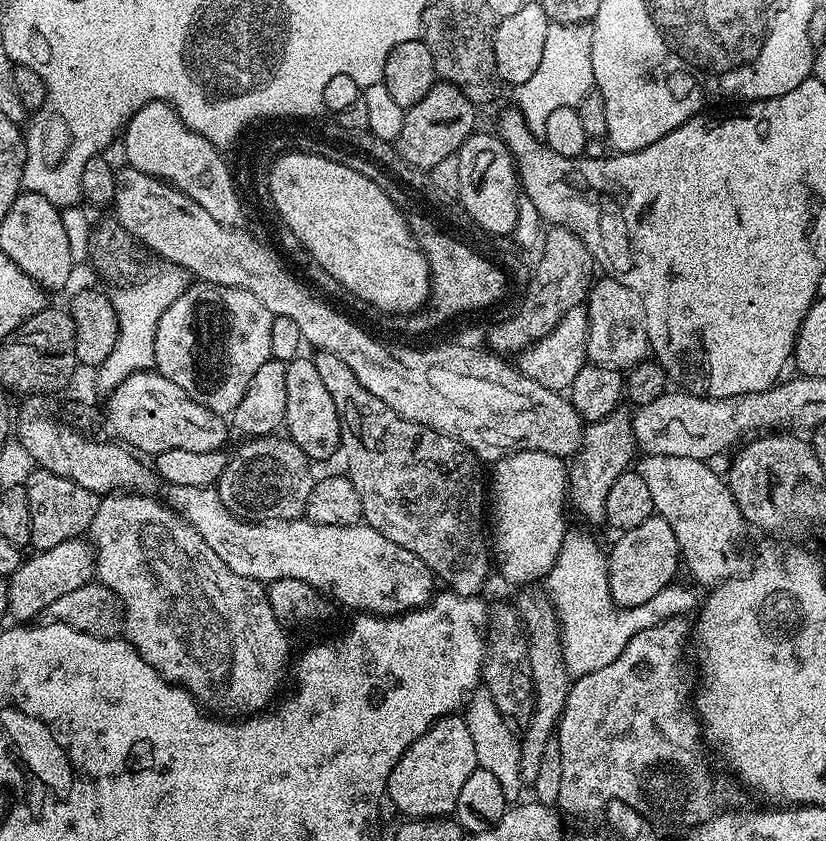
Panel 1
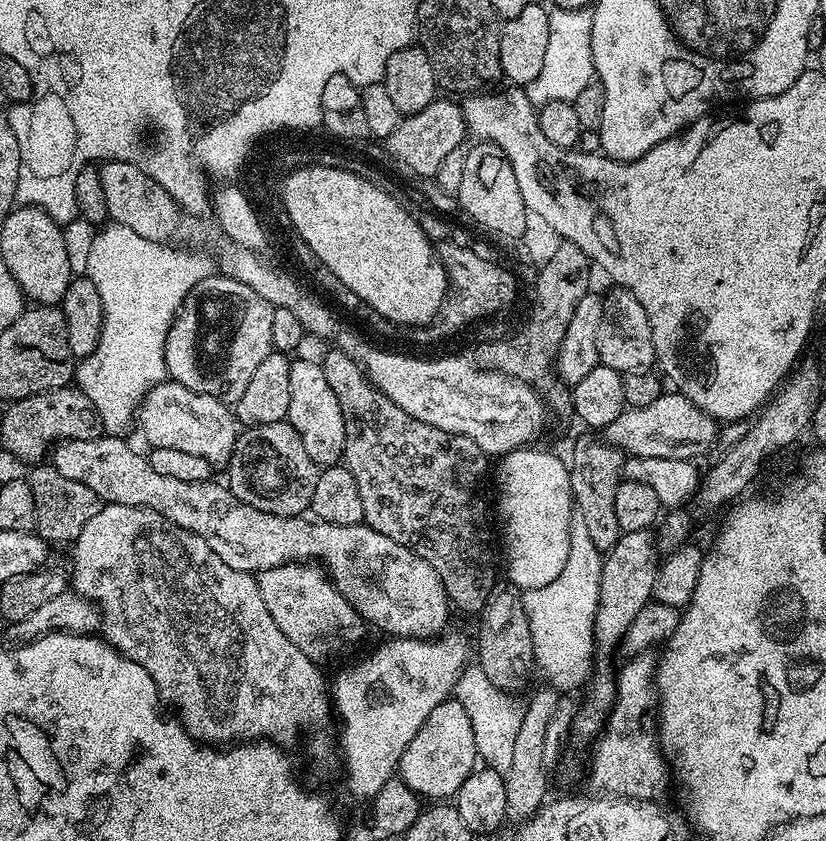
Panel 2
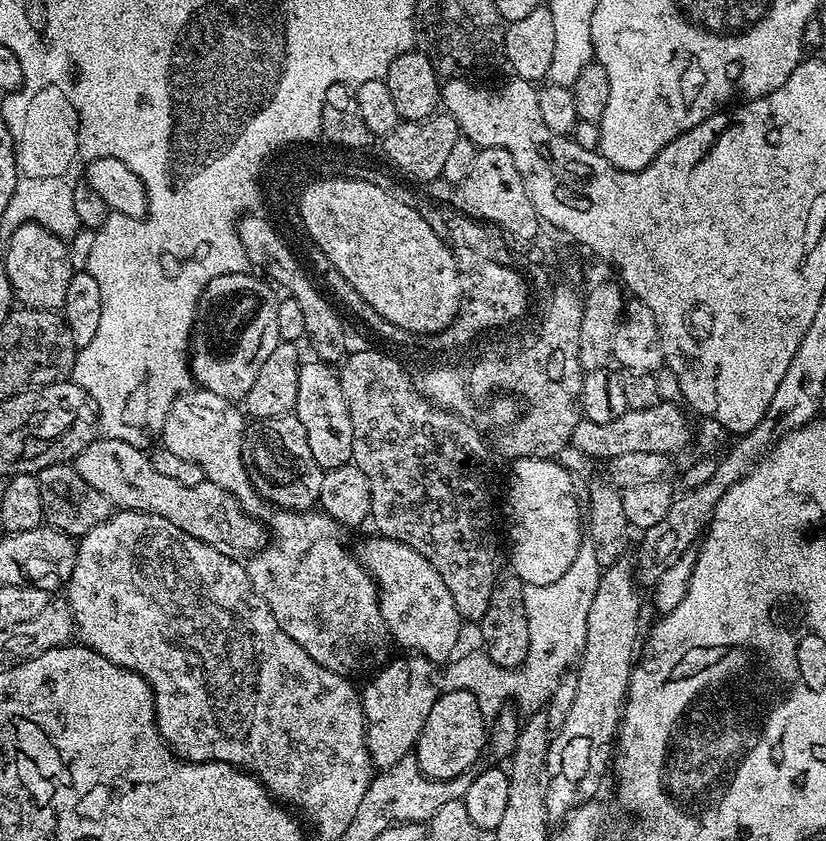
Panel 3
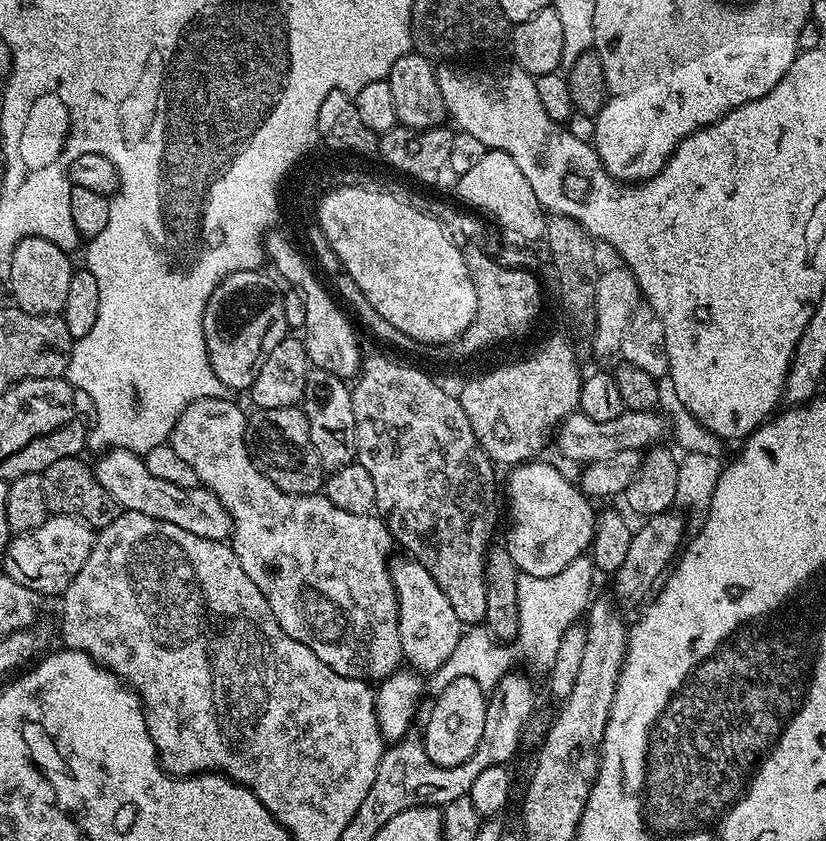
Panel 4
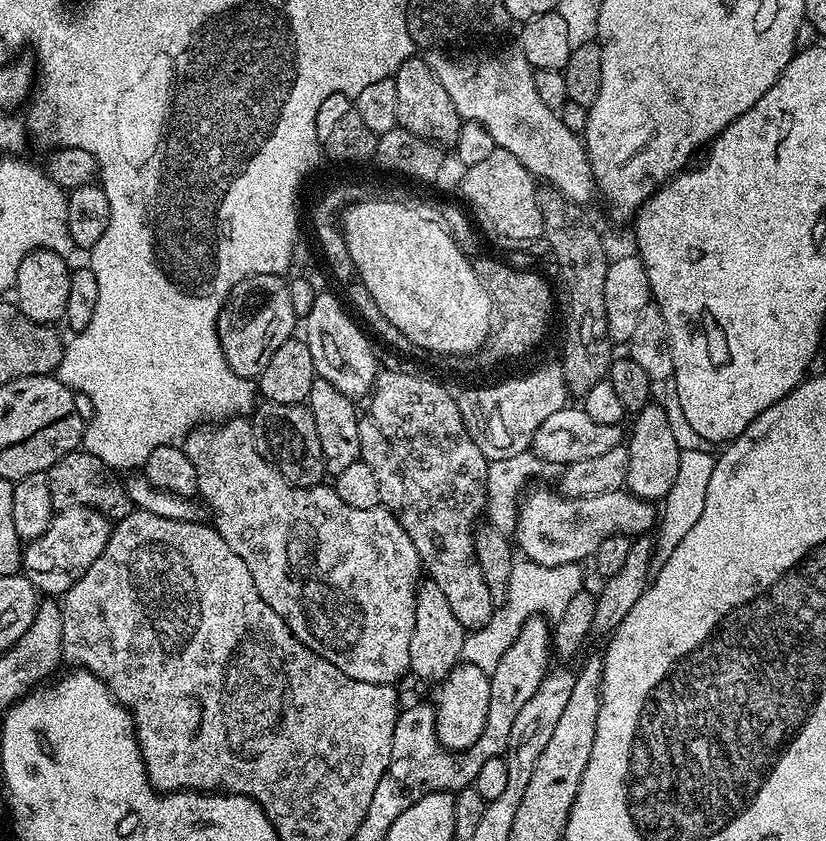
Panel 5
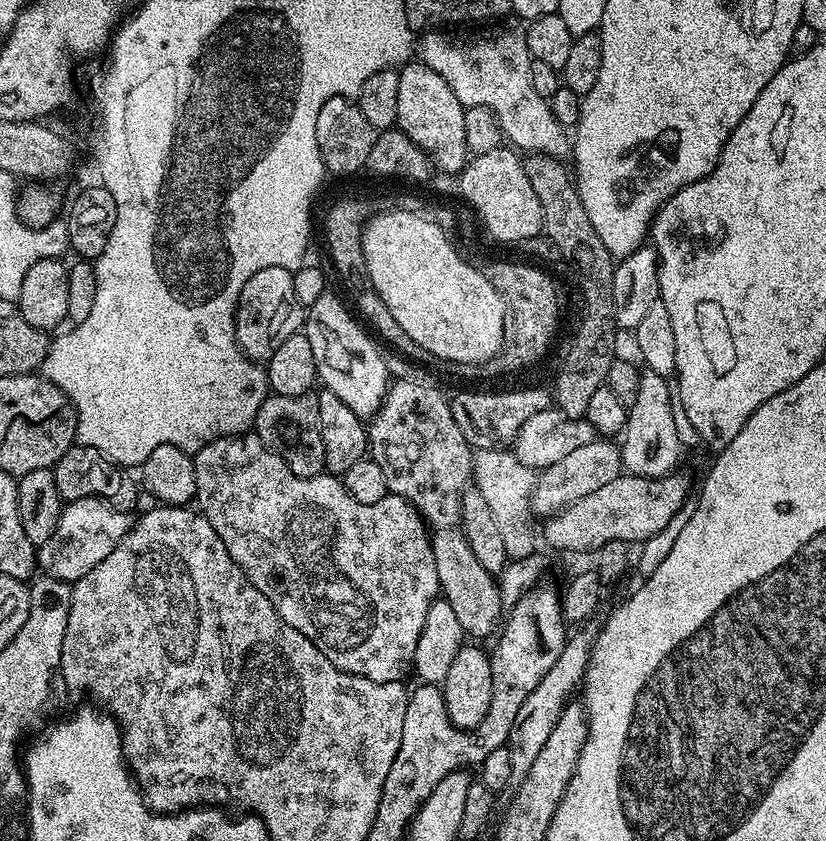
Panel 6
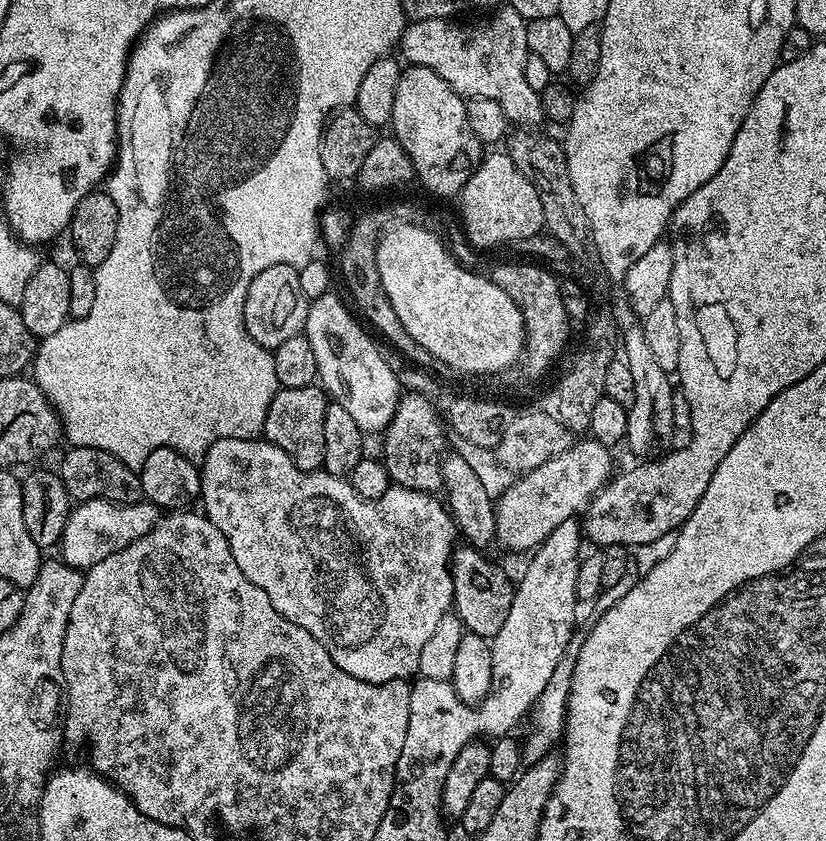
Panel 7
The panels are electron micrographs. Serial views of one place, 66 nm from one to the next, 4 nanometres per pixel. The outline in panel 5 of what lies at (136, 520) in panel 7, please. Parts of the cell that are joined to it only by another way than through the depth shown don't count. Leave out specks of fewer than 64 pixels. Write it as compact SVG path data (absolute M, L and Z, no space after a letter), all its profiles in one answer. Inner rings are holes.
M71 508L53 515L46 534L27 541L22 548L22 572L34 585L37 593L52 598L63 597L74 586L74 582L106 550L113 525L92 508Z

